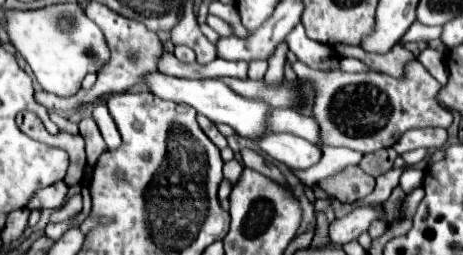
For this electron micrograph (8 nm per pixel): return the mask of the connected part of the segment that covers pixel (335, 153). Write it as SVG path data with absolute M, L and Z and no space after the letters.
M320 142L320 148L324 152L322 162L318 162L312 168L306 168L306 170L294 170L294 176L302 184L314 186L316 180L332 176L332 174L340 172L344 166L358 165L363 158L360 152L348 148L326 146L322 142Z

